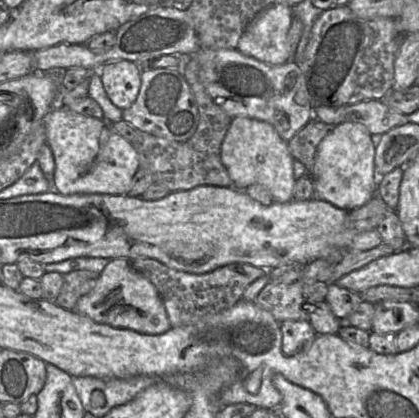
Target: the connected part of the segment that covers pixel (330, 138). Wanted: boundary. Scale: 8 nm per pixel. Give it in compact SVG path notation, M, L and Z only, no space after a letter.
M344 121L331 128L317 147L313 168L316 196L333 206L353 211L365 205L376 194L378 175L375 169L377 138L368 129L353 121Z

